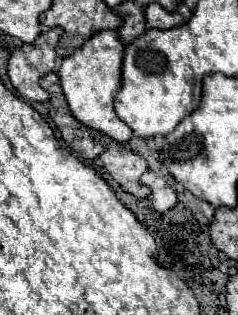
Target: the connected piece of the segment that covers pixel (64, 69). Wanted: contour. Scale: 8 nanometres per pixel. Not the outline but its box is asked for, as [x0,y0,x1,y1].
[60,31,132,143]

